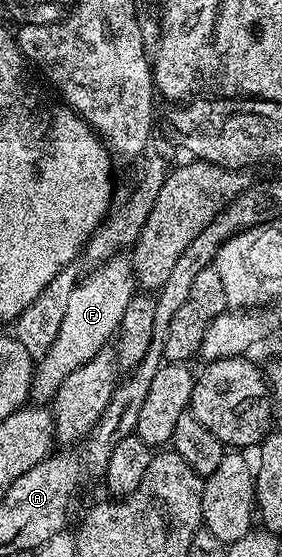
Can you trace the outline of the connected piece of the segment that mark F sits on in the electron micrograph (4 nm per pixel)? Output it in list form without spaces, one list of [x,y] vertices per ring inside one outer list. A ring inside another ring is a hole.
[[[122,255],[104,260],[100,268],[92,268],[86,275],[84,280],[82,277],[75,285],[53,346],[49,346],[47,353],[36,363],[30,395],[36,405],[43,406],[54,400],[61,382],[65,382],[65,378],[69,378],[69,374],[73,374],[77,366],[85,366],[89,358],[93,358],[112,343],[125,314],[125,306],[129,306],[129,302],[137,295],[131,261]]]

